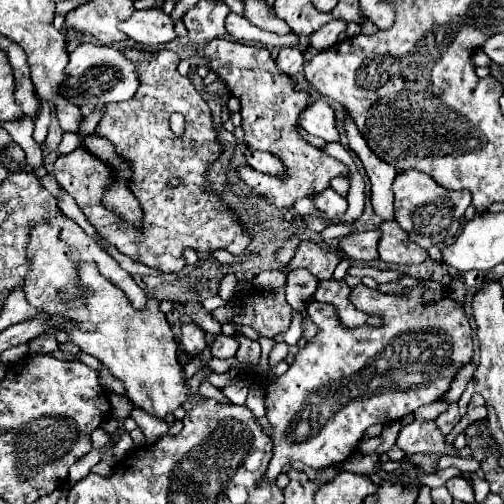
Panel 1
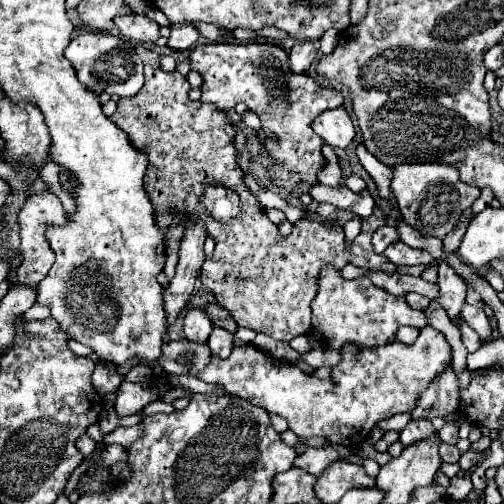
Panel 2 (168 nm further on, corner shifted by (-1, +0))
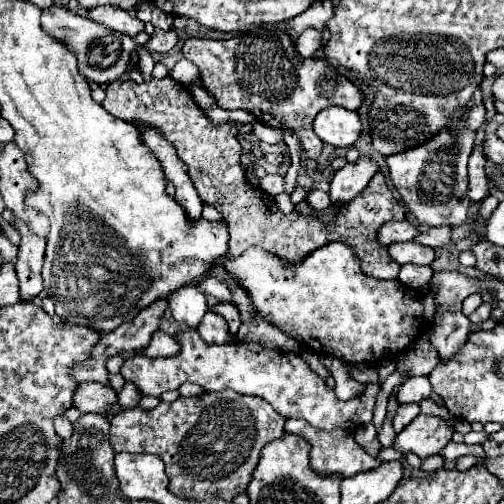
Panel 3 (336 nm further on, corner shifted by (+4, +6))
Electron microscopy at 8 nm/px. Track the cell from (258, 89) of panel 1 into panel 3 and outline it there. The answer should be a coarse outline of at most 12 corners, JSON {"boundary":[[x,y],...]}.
{"boundary":[[279,28],[187,38],[183,56],[225,110],[299,134],[365,94]]}

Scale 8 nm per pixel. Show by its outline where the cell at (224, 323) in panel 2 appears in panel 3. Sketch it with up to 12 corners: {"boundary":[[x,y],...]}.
{"boundary":[[217,304],[215,312],[227,320],[229,332],[241,326],[239,310],[233,304]]}

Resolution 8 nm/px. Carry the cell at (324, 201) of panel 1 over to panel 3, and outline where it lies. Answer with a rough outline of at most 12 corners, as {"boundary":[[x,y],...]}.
{"boundary":[[369,156],[331,180],[331,202],[353,200],[379,172]]}

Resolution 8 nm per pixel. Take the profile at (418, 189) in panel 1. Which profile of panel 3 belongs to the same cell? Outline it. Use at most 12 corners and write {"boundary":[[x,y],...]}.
{"boundary":[[485,106],[387,158],[409,214],[467,218],[467,160]]}

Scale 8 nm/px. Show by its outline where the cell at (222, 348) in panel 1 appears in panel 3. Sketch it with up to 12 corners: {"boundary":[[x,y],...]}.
{"boundary":[[209,310],[197,332],[209,344],[229,342],[223,316]]}

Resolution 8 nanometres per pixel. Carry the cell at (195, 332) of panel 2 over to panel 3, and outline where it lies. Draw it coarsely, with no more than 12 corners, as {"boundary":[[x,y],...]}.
{"boundary":[[195,286],[171,292],[173,318],[195,328],[207,312],[205,294]]}

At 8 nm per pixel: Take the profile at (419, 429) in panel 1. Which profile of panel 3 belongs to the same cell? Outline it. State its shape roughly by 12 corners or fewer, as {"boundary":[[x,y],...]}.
{"boundary":[[401,404],[393,418],[395,432],[401,432],[419,416],[419,404]]}

